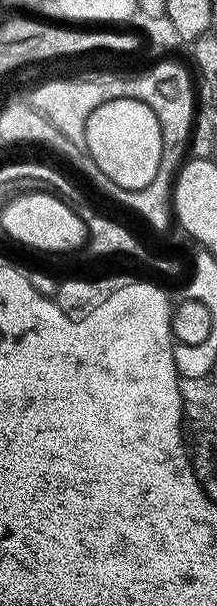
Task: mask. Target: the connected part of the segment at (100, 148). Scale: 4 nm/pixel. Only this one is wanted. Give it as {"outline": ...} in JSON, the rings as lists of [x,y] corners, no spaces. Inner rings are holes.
{"outline":[[[117,98],[108,104],[100,104],[100,108],[88,116],[85,137],[86,153],[100,168],[102,177],[112,180],[112,184],[120,184],[121,189],[135,191],[144,189],[155,179],[161,162],[161,132],[156,114],[147,104],[131,98]]]}

